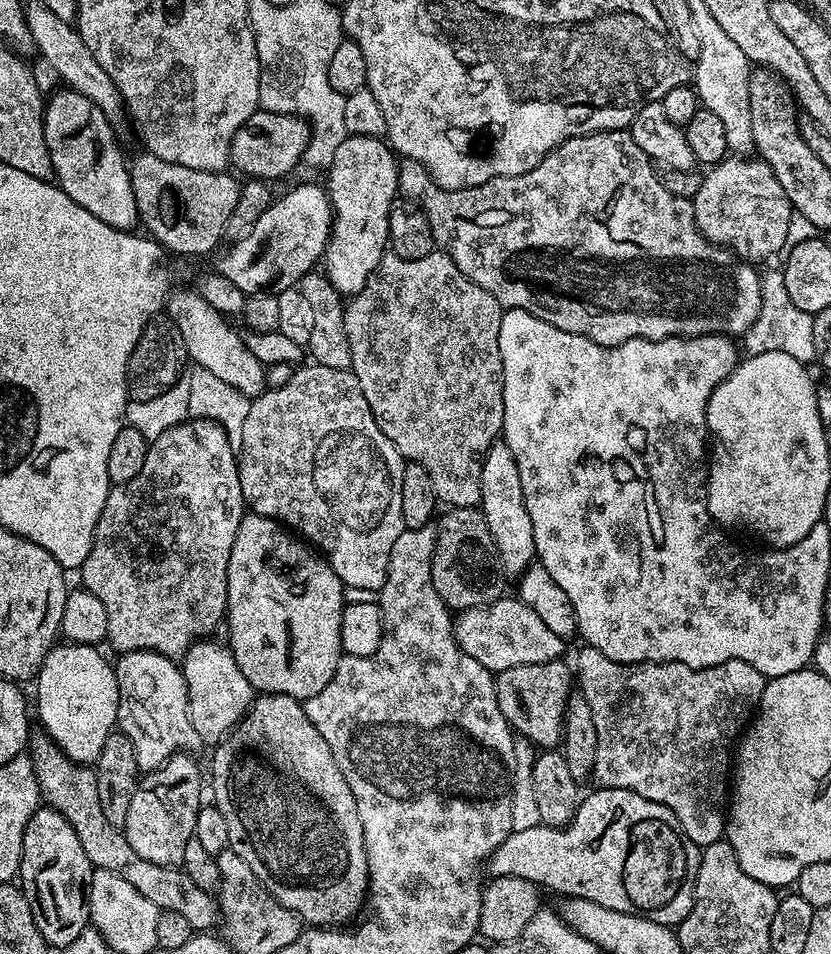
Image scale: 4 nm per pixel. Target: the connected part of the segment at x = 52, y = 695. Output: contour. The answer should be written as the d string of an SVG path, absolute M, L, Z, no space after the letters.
M57 643L42 662L40 672L34 678L36 700L34 696L34 716L40 719L39 727L55 742L64 755L76 764L95 765L102 754L102 742L117 727L116 715L120 705L118 678L115 667L100 653L99 647L90 644Z

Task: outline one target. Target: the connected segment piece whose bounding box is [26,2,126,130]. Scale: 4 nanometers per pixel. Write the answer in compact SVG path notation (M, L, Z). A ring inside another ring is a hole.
M39 2L27 5L26 22L30 26L30 34L36 43L39 59L50 62L50 66L58 70L61 81L71 91L90 98L90 102L94 102L94 106L102 110L102 114L109 120L113 128L123 129L123 124L126 124L126 113L120 91L116 89L114 82L110 82L110 76L106 74L106 70L98 66L98 58L90 54L90 49L86 47L86 42L82 42L80 33L75 27L69 21L50 14L50 10L46 10L46 6L42 6Z

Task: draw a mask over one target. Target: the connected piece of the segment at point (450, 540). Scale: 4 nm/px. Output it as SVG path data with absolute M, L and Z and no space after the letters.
M479 507L475 508L448 508L445 516L441 515L436 528L436 545L434 546L434 558L432 559L432 577L434 578L434 590L442 598L442 602L450 610L463 610L477 608L483 604L492 604L505 595L504 580L506 573L500 566L500 559L494 546L494 538L490 538L490 530L484 521L484 515Z

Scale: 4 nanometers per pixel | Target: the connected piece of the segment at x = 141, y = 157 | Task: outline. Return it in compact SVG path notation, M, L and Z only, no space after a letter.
M140 150L136 157L131 157L128 173L140 215L139 223L142 228L144 224L143 231L161 248L169 253L177 252L180 256L204 256L207 252L217 251L216 243L225 239L224 227L240 197L241 181L235 175L228 176L227 171L190 170L190 166L171 164L147 150Z

